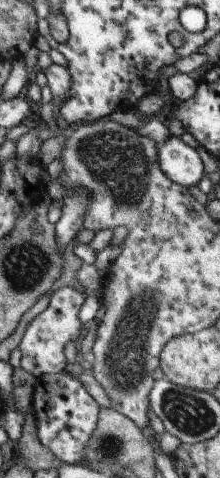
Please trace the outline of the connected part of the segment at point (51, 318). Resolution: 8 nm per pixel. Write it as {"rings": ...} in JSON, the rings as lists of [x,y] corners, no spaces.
{"rings":[[[71,287],[57,290],[49,298],[49,304],[25,330],[18,347],[22,352],[21,368],[34,374],[37,378],[43,375],[56,375],[64,370],[67,360],[63,349],[67,342],[74,342],[81,334],[81,321],[79,320],[79,309],[83,304],[87,293],[78,292]]]}

